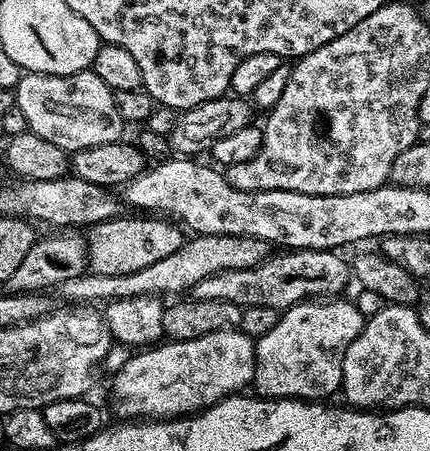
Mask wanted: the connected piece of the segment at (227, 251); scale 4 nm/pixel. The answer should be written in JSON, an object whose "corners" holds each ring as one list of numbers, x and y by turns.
{"corners":[[194,235,187,238,180,245,180,249,176,249,176,253,171,253,168,257,147,265,145,269,136,269,136,273,124,273,123,275,80,273,58,284,56,295,59,295,57,295,59,300,60,298,66,299,62,301,67,301,72,305,96,305,100,299,109,301,137,295,178,297,183,293,188,293,200,281,204,281,204,277,212,277,212,273,224,273,228,269,252,269,263,263,271,253,271,244,256,237]]}

